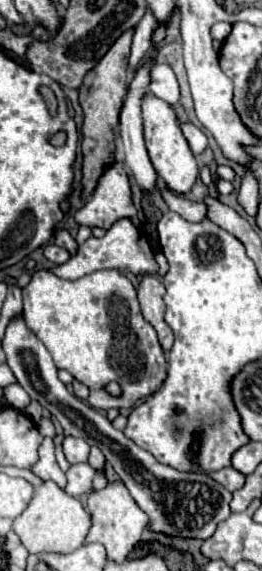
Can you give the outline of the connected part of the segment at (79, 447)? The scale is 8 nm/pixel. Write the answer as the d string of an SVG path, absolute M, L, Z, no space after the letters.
M66 436L64 442L64 454L66 454L66 460L70 464L78 464L78 462L88 462L88 454L90 454L90 446L82 440L82 438L72 438L72 436Z

